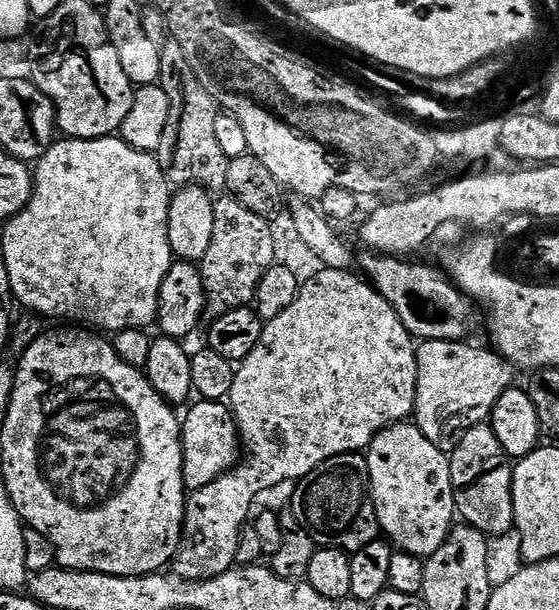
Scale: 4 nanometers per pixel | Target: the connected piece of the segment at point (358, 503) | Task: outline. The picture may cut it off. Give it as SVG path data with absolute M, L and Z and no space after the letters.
M344 452L323 462L311 474L296 481L291 515L306 528L322 548L341 548L355 553L375 539L379 529L373 515L373 493L369 490L369 461L364 455Z

